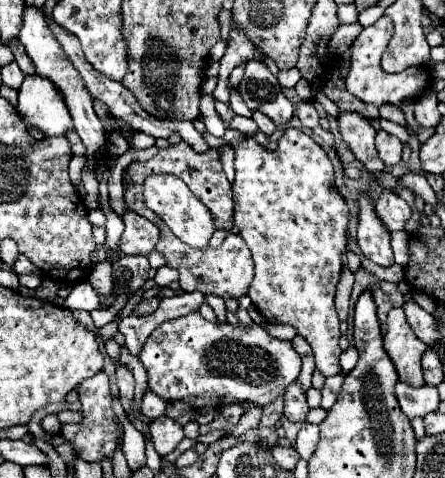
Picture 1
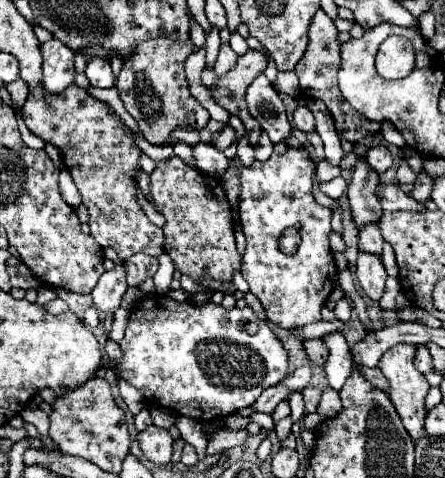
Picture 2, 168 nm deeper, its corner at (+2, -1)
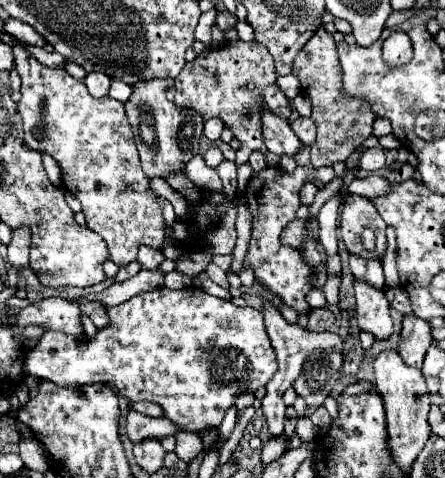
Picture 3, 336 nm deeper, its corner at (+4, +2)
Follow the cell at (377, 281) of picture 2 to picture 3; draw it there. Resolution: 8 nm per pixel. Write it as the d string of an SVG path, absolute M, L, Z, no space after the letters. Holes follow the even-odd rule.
M354 283L356 289L356 321L358 329L372 333L374 339L384 341L392 335L392 317L390 317L390 303L384 297L384 291L374 289L368 283Z

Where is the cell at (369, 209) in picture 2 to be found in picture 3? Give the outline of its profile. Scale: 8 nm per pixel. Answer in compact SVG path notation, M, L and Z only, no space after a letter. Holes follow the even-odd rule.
M346 195L344 207L340 213L340 231L342 241L348 253L364 257L364 259L382 259L386 253L386 223L378 215L374 203L366 197ZM372 229L376 233L376 251L366 253L362 247L362 231Z

